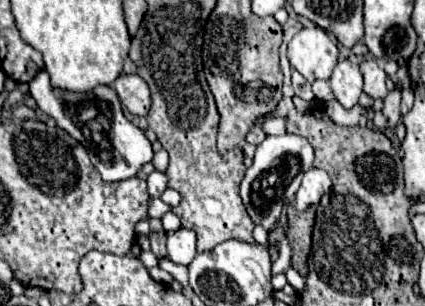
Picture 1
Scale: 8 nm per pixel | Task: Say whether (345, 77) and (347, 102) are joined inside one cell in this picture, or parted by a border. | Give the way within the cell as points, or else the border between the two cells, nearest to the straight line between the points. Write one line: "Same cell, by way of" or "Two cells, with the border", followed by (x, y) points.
Same cell, by way of (348, 99)

